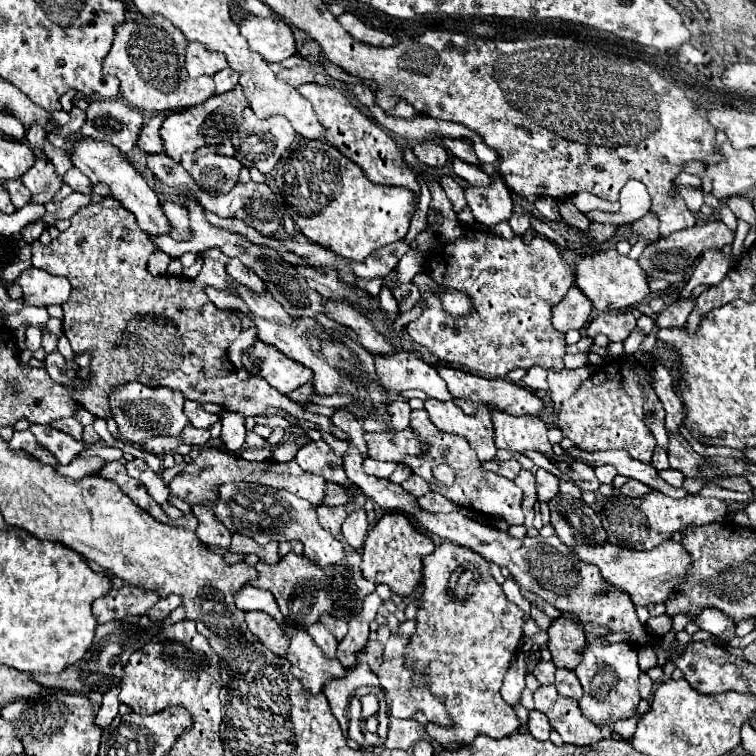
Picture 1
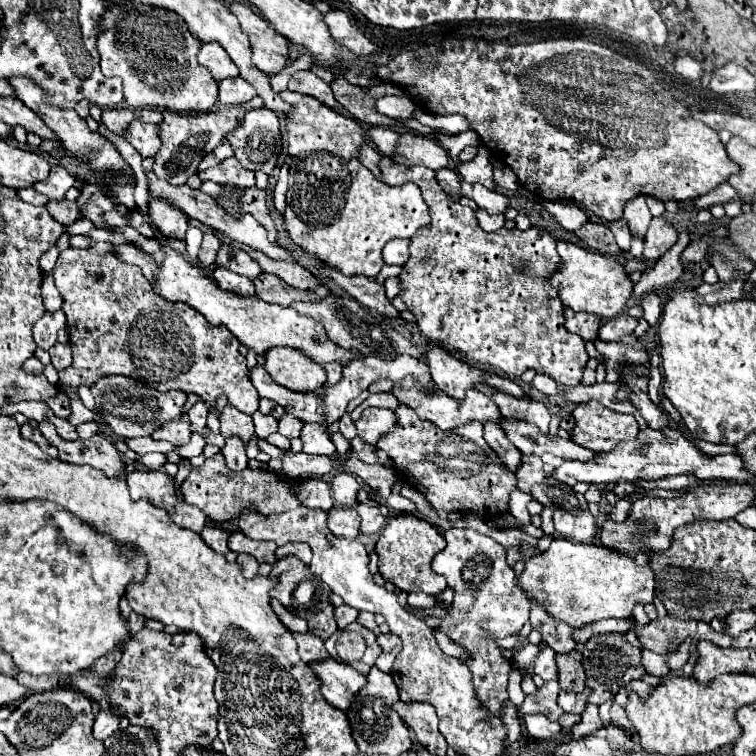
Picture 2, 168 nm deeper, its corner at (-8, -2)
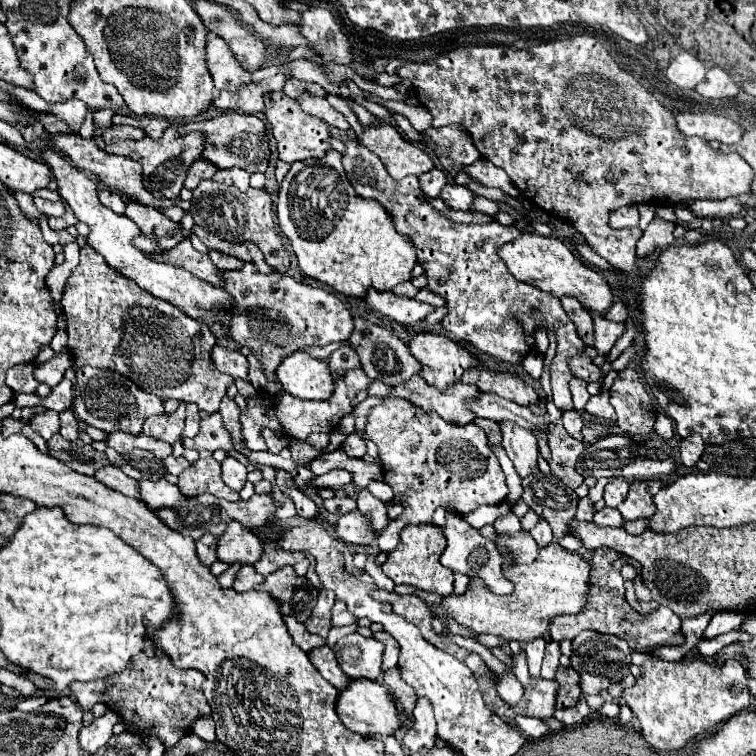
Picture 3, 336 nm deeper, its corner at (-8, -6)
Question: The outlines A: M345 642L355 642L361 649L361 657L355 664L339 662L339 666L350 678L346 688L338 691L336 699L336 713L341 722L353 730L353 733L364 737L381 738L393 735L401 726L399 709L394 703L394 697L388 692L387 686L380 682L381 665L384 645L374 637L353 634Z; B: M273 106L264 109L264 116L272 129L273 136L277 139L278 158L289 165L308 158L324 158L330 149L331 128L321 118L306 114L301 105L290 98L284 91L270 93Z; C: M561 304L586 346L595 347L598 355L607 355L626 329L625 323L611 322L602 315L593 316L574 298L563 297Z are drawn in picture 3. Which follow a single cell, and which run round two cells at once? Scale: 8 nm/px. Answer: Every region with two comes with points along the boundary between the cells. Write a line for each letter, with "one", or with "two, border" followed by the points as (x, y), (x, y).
A: two, border (350, 679), (353, 677), (364, 677), (369, 680), (378, 681)
B: one
C: two, border (594, 316), (593, 331), (594, 345)

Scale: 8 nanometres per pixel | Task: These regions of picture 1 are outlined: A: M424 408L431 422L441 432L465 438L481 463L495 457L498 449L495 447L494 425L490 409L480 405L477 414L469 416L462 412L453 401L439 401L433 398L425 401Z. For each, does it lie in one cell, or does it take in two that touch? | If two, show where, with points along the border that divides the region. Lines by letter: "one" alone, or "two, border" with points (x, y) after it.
A: one

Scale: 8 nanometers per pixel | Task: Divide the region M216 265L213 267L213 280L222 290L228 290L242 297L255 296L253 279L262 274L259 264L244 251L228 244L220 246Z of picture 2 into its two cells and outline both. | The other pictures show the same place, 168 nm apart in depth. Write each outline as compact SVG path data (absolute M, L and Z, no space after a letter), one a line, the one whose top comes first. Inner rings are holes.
M228 244L220 246L219 252L217 252L217 260L215 266L225 267L227 270L231 270L245 276L251 281L259 277L262 274L261 267L259 264L244 251L239 248L233 248Z
M214 266L212 272L213 280L222 290L241 294L242 297L255 296L256 291L251 279L240 276L240 274L227 270L222 266Z

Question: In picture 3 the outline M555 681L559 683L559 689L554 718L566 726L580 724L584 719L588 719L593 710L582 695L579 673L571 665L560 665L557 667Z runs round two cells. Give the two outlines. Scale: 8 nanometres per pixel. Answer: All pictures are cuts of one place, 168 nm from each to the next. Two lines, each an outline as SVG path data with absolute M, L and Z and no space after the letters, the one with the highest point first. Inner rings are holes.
M571 665L557 667L555 681L559 683L556 709L567 708L577 704L582 696L581 677Z
M582 695L579 697L577 704L567 708L556 709L554 712L554 718L565 723L566 726L580 724L584 719L588 719L590 713L593 711L592 708L589 708L586 704L585 700L584 695Z

